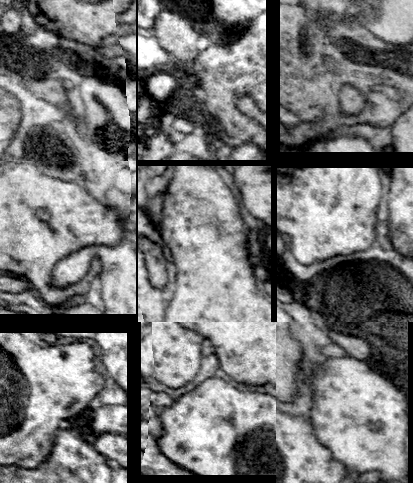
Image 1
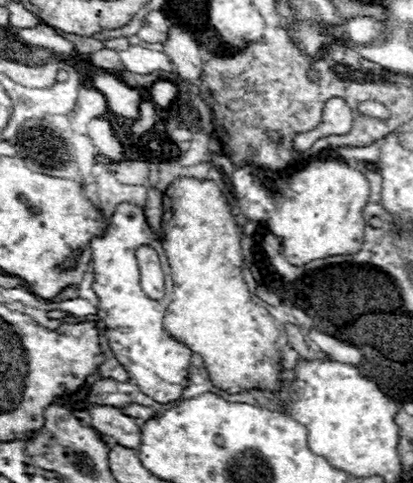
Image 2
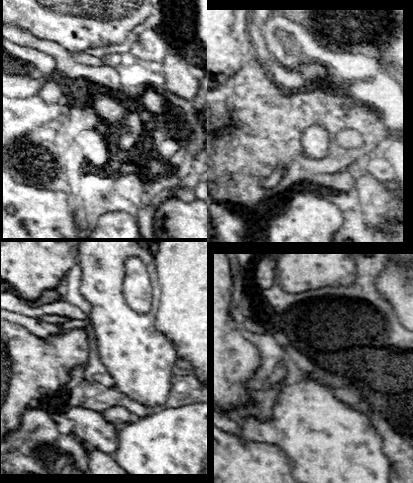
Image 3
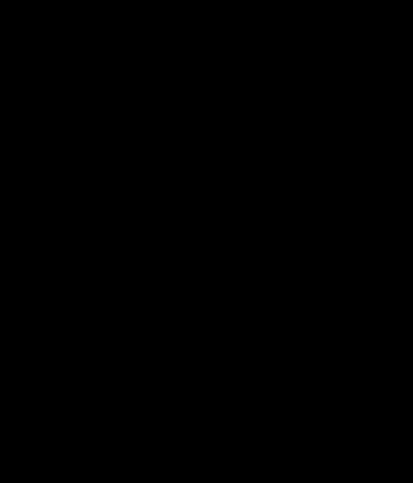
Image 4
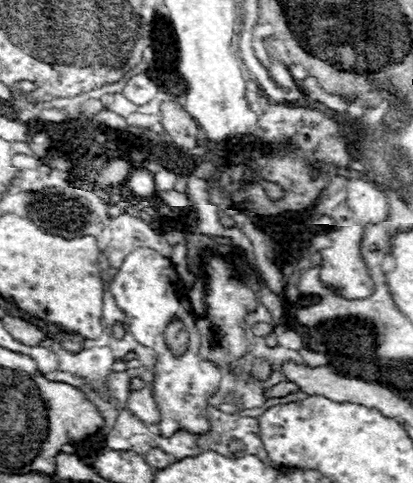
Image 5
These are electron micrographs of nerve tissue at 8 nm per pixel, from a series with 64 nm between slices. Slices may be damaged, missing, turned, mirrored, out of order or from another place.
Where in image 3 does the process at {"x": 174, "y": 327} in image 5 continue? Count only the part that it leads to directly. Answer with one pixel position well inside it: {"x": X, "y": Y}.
{"x": 138, "y": 293}

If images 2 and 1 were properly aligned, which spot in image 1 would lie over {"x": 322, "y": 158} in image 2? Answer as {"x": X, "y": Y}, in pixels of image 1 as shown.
{"x": 336, "y": 140}

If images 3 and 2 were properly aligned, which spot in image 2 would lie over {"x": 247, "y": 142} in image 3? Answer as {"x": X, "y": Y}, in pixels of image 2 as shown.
{"x": 270, "y": 114}

